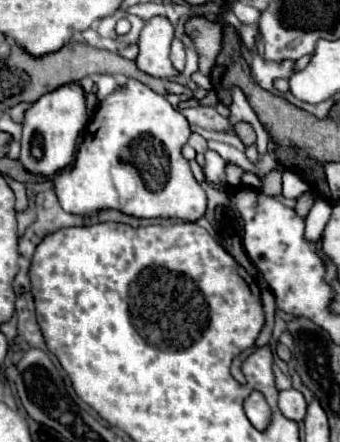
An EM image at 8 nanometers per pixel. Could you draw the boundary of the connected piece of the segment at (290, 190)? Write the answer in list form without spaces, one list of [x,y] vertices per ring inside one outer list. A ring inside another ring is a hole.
[[[283,172],[283,196],[285,198],[299,198],[303,192],[311,192],[311,188],[293,172]]]

